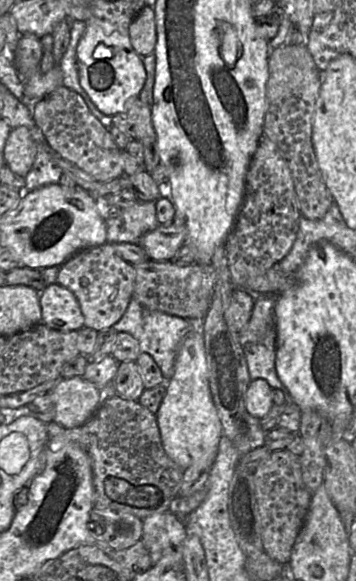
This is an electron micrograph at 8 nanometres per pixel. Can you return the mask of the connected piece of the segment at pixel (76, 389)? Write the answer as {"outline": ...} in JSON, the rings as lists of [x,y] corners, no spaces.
{"outline":[[[80,376],[61,379],[48,393],[55,403],[55,422],[67,429],[84,425],[101,404],[100,390]]]}

